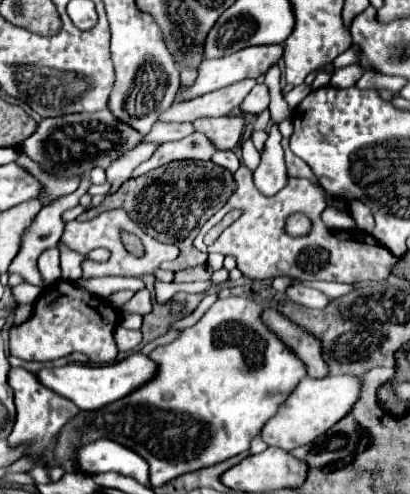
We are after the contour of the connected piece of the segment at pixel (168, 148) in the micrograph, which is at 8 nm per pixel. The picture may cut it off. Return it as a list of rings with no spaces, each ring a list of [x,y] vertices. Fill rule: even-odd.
[[[192,133],[180,141],[174,141],[174,143],[162,143],[154,155],[140,163],[132,177],[140,177],[160,165],[168,165],[170,161],[180,161],[180,159],[202,159],[202,161],[208,161],[212,155],[214,155],[214,147],[210,147],[210,141],[202,135],[202,133]]]

